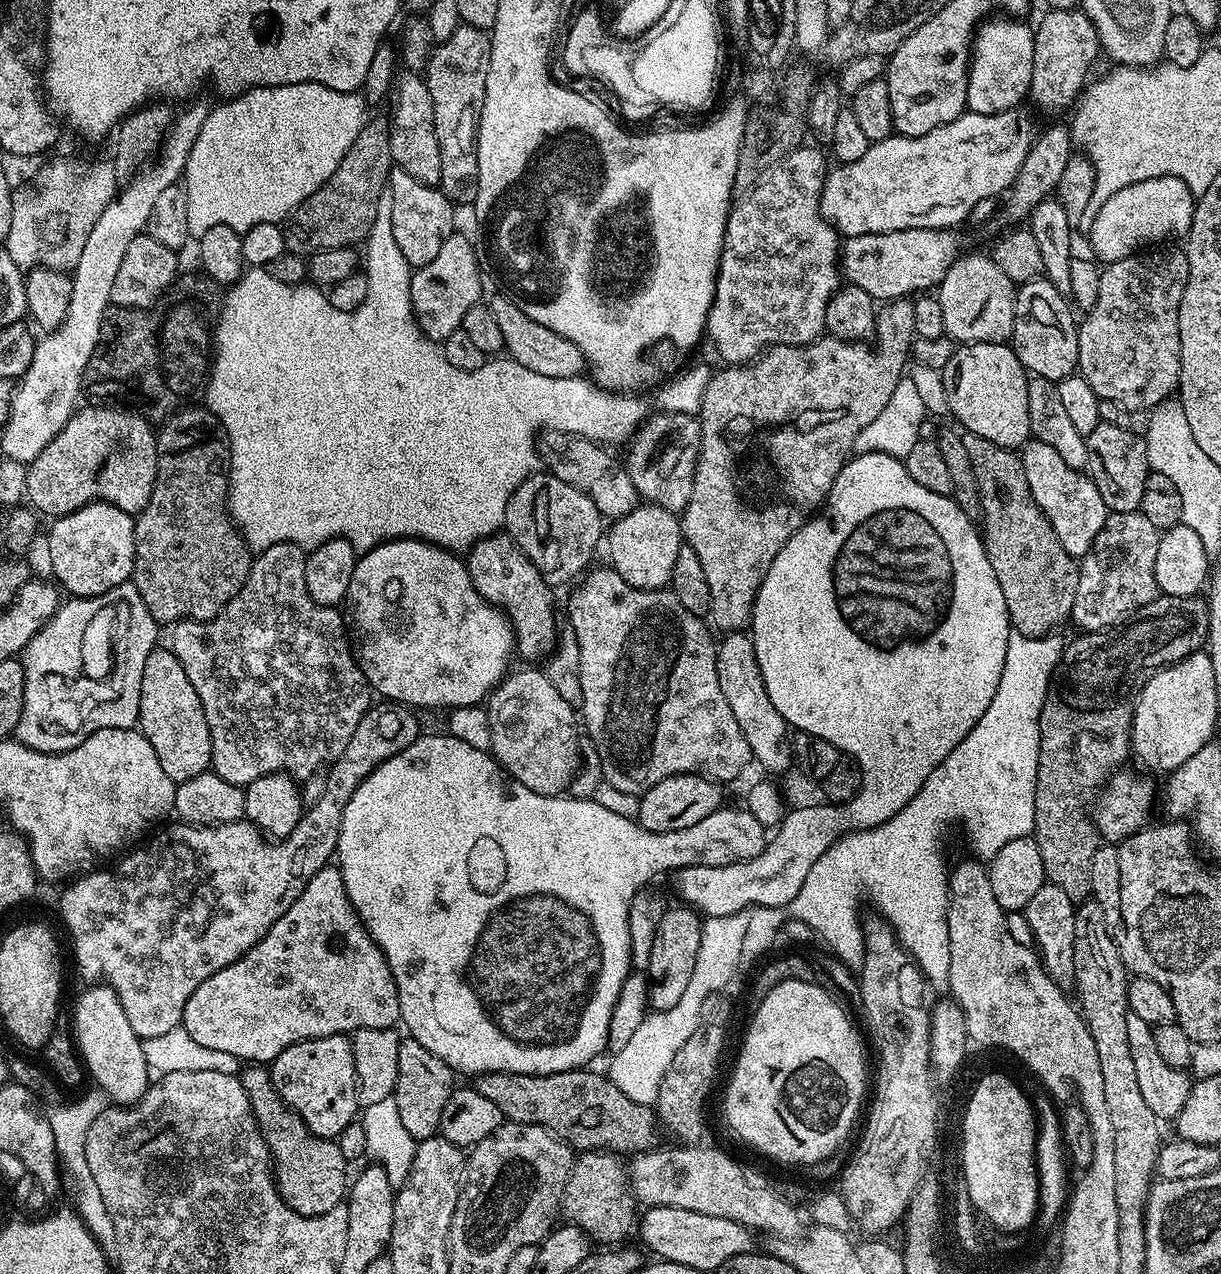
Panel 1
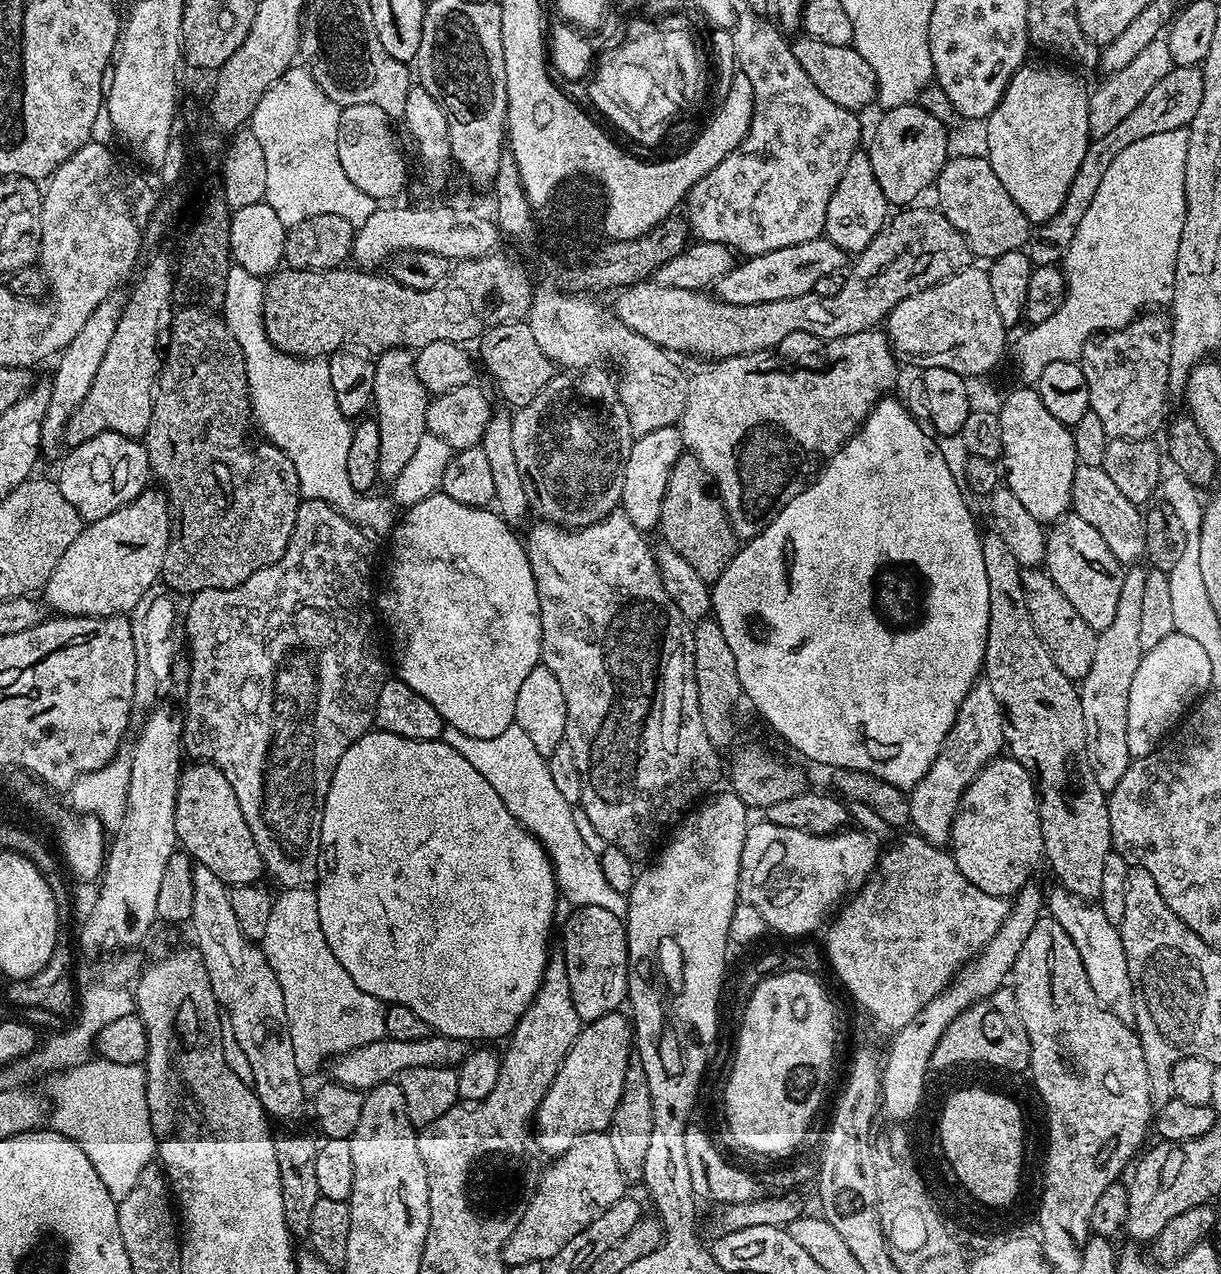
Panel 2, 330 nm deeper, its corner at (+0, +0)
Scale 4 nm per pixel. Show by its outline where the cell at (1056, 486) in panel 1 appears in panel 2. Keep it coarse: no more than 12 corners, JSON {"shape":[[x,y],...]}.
{"shape":[[1086,518],[1047,529],[1043,567],[1097,634],[1125,569]]}

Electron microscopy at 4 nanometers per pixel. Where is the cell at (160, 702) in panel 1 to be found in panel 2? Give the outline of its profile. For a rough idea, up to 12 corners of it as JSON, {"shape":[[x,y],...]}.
{"shape":[[211,762],[180,774],[179,847],[227,886],[256,884],[264,859]]}

